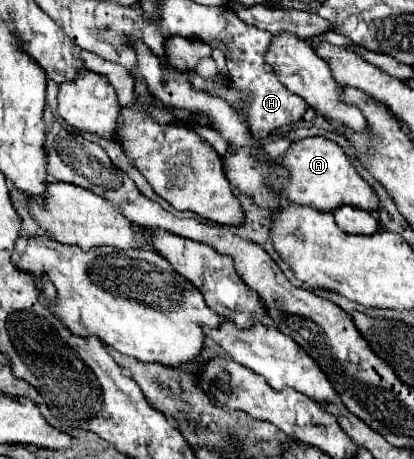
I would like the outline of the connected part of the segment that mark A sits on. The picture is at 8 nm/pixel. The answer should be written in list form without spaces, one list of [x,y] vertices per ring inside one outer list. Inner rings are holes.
[[[318,136],[318,138],[304,138],[294,142],[278,164],[290,170],[290,176],[284,178],[284,182],[276,182],[276,188],[290,202],[310,206],[320,212],[334,212],[346,204],[368,212],[380,210],[380,198],[374,192],[374,188],[356,172],[346,150],[328,138]]]

